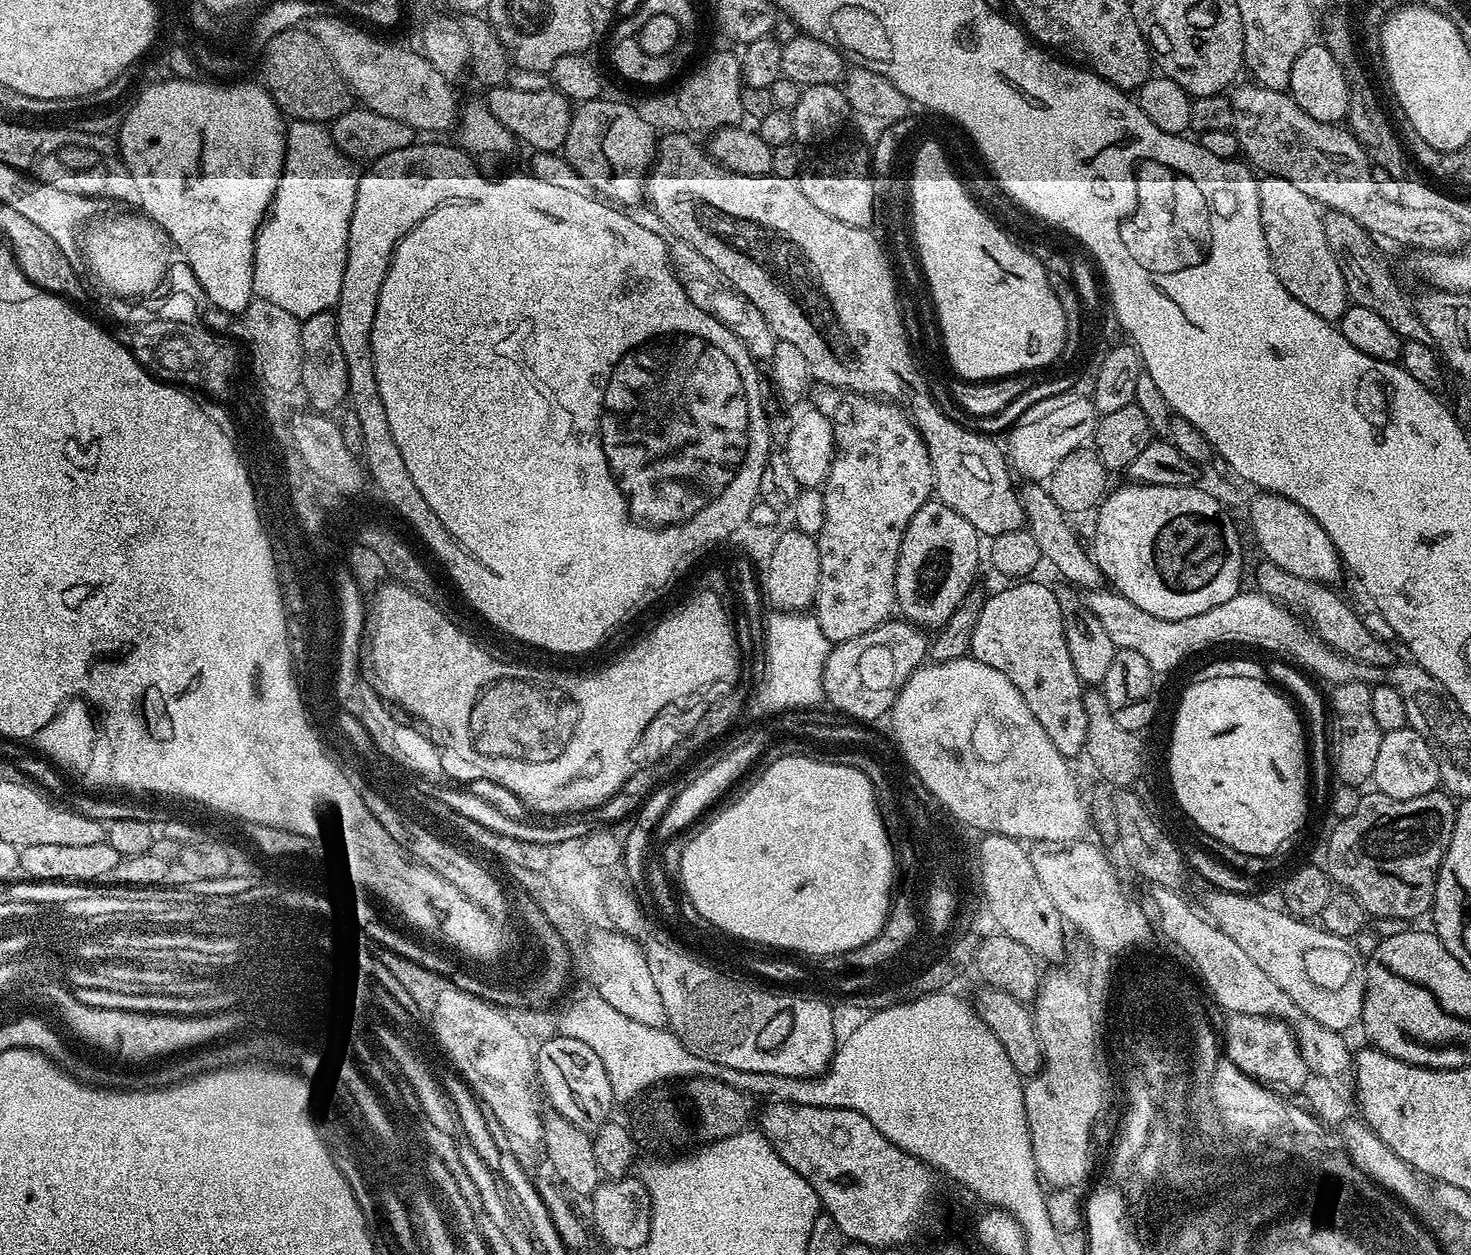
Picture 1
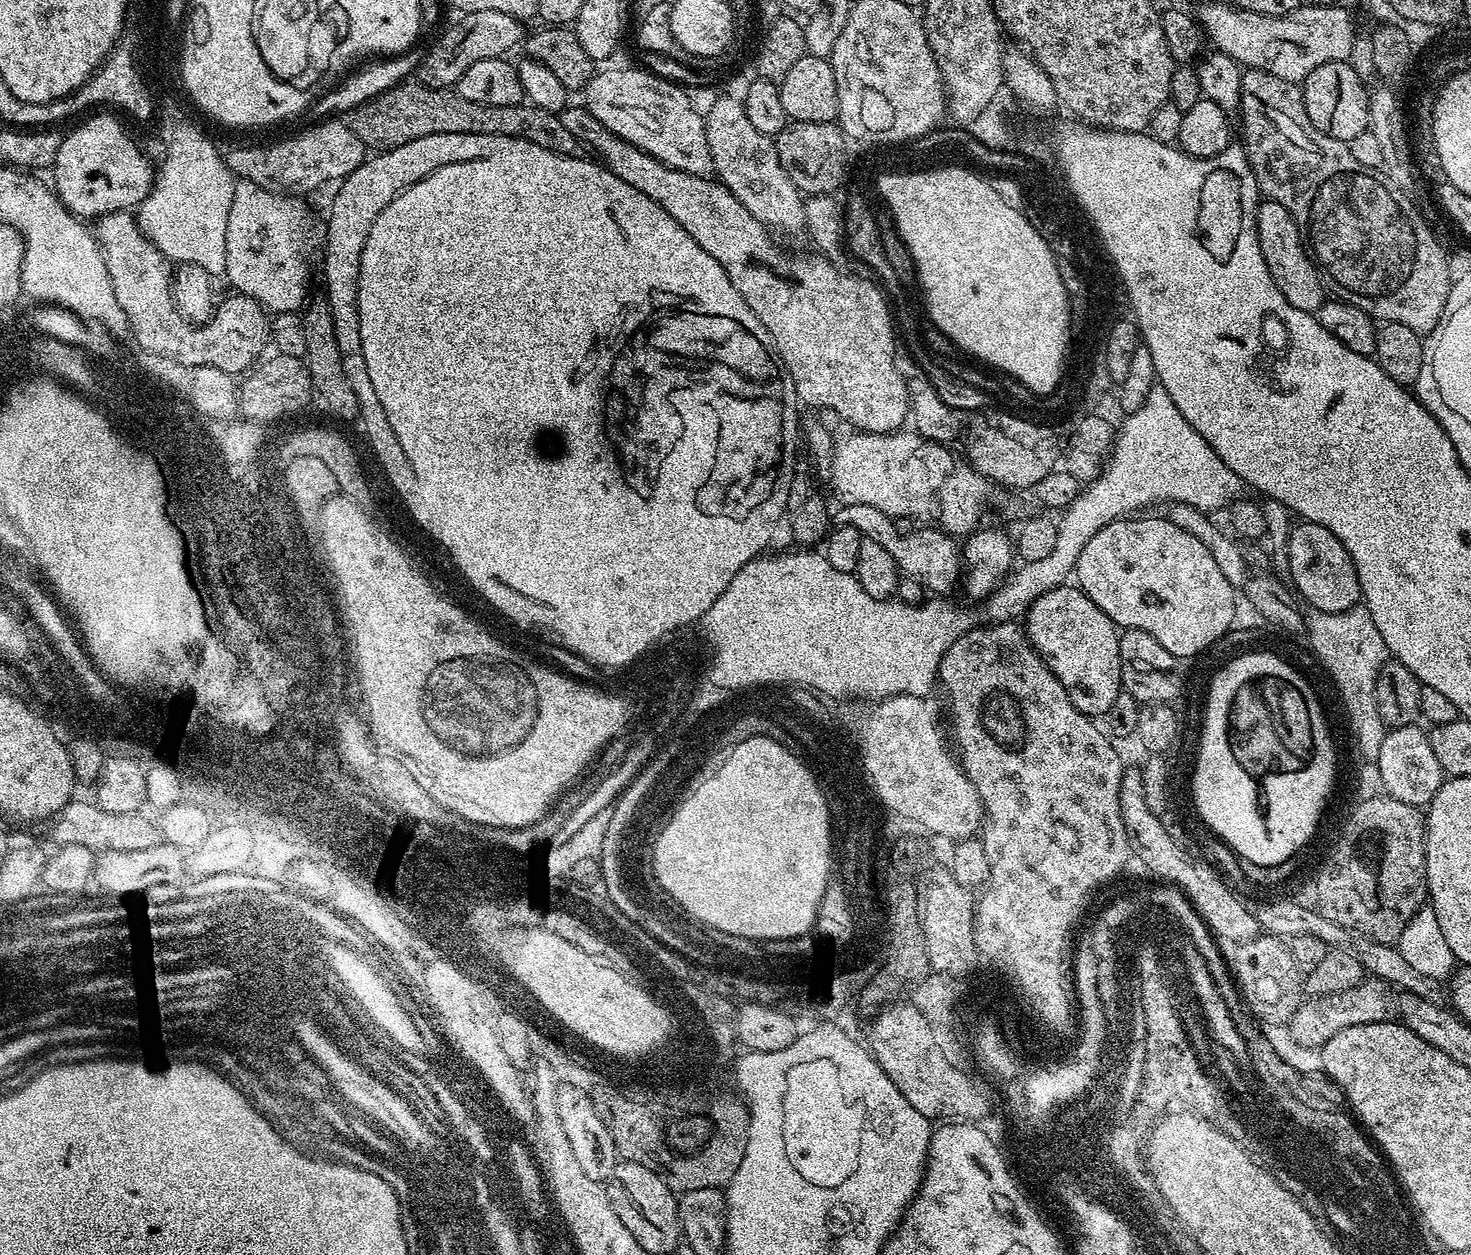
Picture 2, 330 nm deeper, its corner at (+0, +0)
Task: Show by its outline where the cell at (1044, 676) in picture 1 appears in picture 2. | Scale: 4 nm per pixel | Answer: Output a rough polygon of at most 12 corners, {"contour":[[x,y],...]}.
{"contour":[[1078,586],[1022,627],[1070,702],[1107,717],[1122,691],[1121,633]]}

